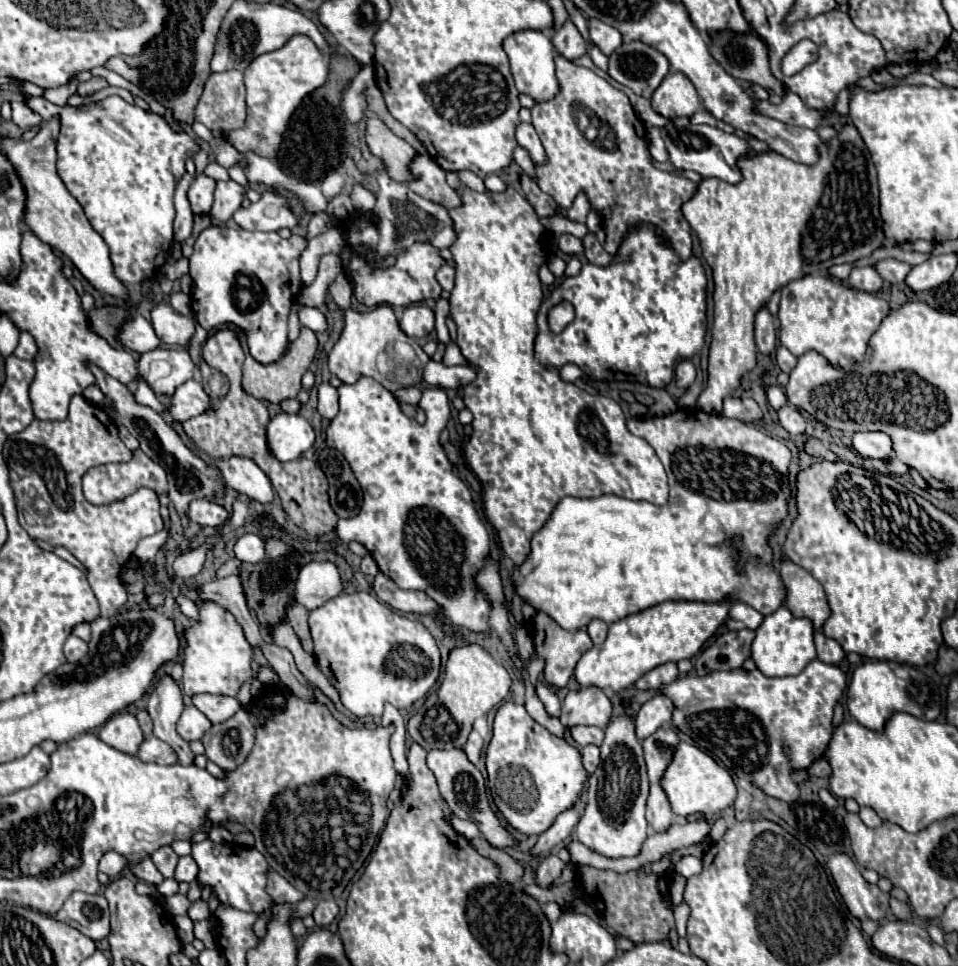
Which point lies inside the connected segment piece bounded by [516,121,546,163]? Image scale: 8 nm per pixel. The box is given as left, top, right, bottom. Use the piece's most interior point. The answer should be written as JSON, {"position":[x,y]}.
{"position":[526,135]}

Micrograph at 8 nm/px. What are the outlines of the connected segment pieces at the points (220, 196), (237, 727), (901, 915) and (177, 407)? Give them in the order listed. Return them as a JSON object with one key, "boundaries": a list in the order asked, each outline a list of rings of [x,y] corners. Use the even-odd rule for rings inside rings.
{"boundaries":[[[[218,181],[216,185],[216,193],[214,193],[214,205],[210,209],[210,215],[214,219],[214,223],[226,223],[234,211],[242,205],[246,195],[246,187],[242,187],[236,181]]],[[[240,705],[234,717],[224,723],[212,725],[212,729],[204,733],[202,743],[210,761],[214,761],[224,771],[236,769],[244,763],[254,747],[254,723],[250,711]]],[[[890,897],[890,907],[892,907],[892,913],[894,913],[898,919],[902,919],[902,921],[910,921],[910,917],[912,917],[912,909],[910,909],[908,903],[902,903],[902,901]]],[[[196,379],[186,381],[170,395],[168,413],[174,421],[186,421],[210,407],[210,397],[204,393],[202,383]]]]}

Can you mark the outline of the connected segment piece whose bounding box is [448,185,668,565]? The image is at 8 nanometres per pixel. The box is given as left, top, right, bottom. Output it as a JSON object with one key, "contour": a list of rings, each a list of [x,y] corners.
{"contour":[[[506,185],[502,193],[488,189],[478,193],[464,187],[460,199],[460,207],[448,209],[456,231],[456,241],[450,245],[456,265],[456,281],[450,293],[450,317],[458,329],[462,355],[480,367],[476,381],[466,385],[462,397],[474,415],[474,431],[464,447],[464,457],[482,483],[486,517],[496,527],[504,553],[514,565],[520,565],[530,551],[532,535],[546,523],[562,497],[618,495],[666,505],[668,481],[654,449],[626,429],[624,411],[614,399],[588,395],[574,383],[564,383],[556,369],[544,369],[534,359],[536,313],[542,303],[538,269],[546,263],[544,239],[548,231],[530,201],[512,185]]]}

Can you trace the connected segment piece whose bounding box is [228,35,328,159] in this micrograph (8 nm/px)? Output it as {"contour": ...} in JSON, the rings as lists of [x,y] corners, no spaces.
{"contour":[[[292,35],[284,47],[256,57],[244,71],[248,119],[244,129],[236,129],[234,133],[230,133],[228,141],[238,151],[254,151],[262,157],[276,159],[282,143],[282,133],[286,129],[286,121],[290,121],[290,113],[294,113],[302,97],[312,93],[318,85],[326,81],[326,75],[326,57],[306,35]]]}

